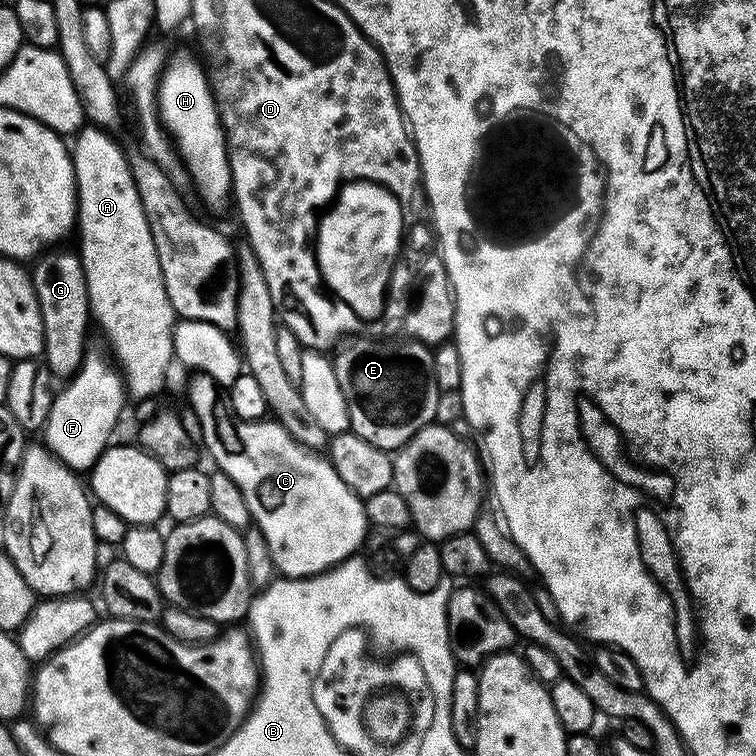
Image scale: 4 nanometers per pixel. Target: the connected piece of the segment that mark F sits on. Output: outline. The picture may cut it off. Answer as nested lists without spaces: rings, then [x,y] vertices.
[[[85,355],[80,371],[52,398],[50,418],[44,423],[42,440],[46,447],[77,474],[87,473],[109,447],[112,431],[120,420],[126,401],[125,383],[111,359]]]

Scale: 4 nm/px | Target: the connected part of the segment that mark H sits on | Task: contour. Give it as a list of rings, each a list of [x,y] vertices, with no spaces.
[[[173,55],[164,65],[156,106],[161,125],[166,129],[182,164],[188,167],[200,196],[208,204],[220,204],[232,191],[232,171],[228,165],[228,142],[220,123],[220,110],[212,94],[212,85],[201,61],[192,56]]]

